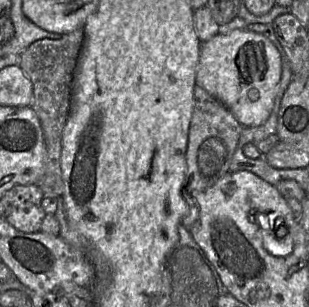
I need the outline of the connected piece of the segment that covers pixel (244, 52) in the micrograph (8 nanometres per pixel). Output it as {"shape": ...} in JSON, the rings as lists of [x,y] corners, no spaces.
{"shape":[[[236,29],[201,43],[196,84],[223,103],[243,127],[256,127],[265,123],[273,110],[281,70],[280,53],[267,37]]]}

